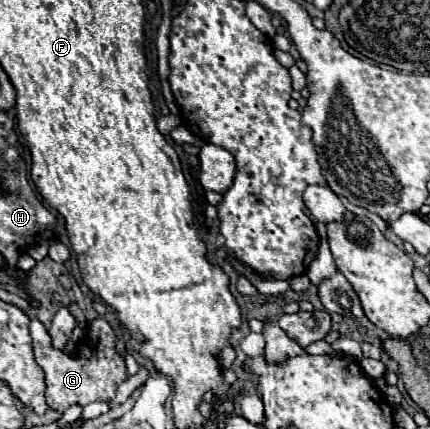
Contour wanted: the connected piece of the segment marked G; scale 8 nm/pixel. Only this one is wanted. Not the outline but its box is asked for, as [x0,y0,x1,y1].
[31,317,127,411]

